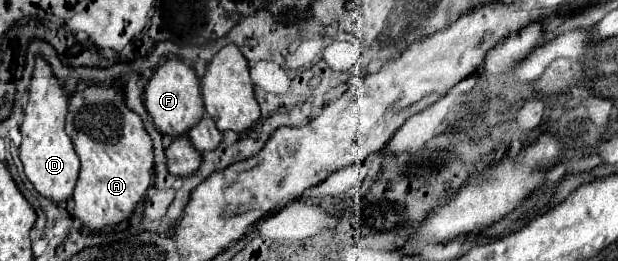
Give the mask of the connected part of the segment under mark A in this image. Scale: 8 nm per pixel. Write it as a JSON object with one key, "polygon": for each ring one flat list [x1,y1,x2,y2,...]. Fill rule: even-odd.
{"polygon":[[87,86,69,100,67,134,81,160,73,192,75,216,89,232,99,232,127,220,145,198,153,176,153,144,139,114,125,106,125,98,117,90],[91,134,101,134,101,140]]}

